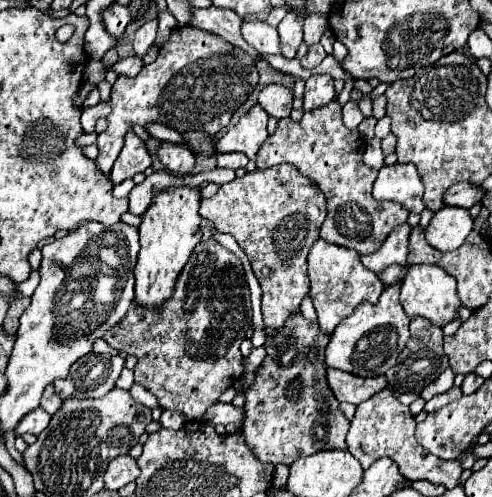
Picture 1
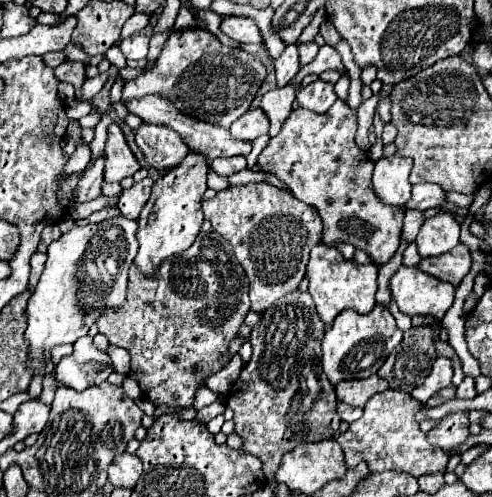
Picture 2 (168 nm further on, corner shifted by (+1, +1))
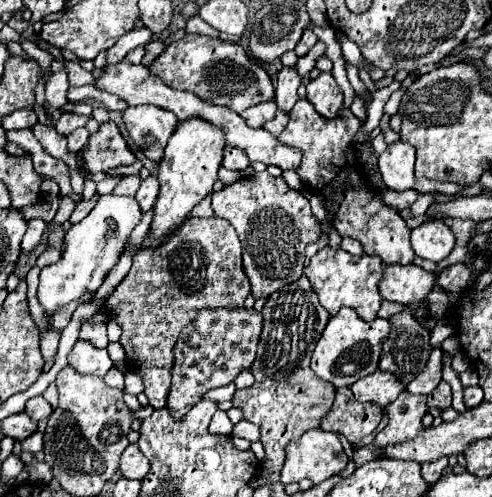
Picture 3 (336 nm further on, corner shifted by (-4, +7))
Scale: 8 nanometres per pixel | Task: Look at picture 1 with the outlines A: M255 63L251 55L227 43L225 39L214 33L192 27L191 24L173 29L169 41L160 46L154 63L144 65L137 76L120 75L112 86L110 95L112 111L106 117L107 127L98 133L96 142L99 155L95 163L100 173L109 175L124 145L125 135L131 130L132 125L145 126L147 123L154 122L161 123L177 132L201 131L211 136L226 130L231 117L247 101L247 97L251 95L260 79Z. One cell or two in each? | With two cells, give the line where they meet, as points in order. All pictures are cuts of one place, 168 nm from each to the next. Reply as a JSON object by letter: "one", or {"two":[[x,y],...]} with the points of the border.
{"A":"one"}

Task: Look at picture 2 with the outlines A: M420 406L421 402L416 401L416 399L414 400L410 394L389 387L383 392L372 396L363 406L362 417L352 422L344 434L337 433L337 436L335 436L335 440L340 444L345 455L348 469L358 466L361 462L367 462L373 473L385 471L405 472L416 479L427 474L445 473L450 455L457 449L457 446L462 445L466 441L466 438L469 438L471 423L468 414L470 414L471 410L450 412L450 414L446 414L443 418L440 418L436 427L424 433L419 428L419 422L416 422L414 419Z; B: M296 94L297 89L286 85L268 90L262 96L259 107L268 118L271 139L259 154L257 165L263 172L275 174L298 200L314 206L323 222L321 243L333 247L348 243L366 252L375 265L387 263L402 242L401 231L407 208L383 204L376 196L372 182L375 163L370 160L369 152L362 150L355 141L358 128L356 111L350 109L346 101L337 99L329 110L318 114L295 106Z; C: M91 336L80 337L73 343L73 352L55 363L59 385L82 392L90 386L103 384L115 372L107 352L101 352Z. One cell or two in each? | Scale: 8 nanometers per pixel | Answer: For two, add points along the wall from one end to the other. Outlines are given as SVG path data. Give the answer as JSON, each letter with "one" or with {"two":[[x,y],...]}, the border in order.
{"A":{"two":[[425,433],[426,440],[432,446],[441,449],[449,455]]},"B":{"two":[[294,105],[279,131],[271,137]]},"C":"one"}

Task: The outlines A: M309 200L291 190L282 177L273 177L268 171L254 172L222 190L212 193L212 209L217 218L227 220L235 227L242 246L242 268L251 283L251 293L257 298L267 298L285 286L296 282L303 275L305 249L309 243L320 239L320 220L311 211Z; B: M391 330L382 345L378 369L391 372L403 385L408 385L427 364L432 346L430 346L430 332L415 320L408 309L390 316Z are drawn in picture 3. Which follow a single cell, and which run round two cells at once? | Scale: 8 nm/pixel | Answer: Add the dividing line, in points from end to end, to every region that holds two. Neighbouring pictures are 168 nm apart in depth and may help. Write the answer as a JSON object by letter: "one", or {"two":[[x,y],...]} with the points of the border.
{"A":"one","B":"one"}

